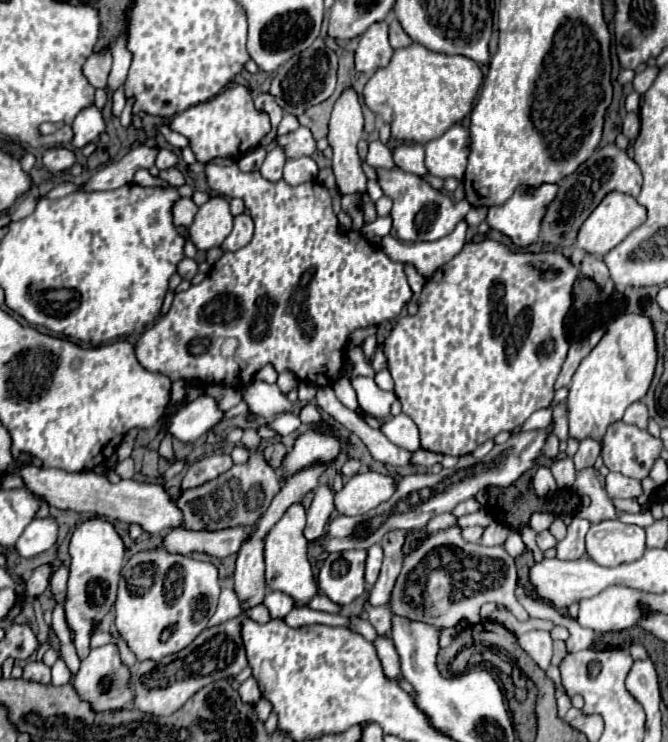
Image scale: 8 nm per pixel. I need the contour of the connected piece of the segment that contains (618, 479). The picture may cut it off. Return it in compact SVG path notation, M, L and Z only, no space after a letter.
M610 471L606 475L606 493L610 499L614 499L614 497L630 499L630 497L638 497L642 493L642 487L640 487L638 479Z

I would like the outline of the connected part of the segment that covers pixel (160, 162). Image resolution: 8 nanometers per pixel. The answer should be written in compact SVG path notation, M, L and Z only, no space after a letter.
M160 149L158 155L156 155L156 167L158 167L160 171L174 167L176 161L178 161L178 155L176 155L174 151L170 151L170 149Z

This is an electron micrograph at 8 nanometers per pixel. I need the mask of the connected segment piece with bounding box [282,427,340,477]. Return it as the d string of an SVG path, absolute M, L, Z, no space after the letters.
M310 427L306 433L302 433L296 439L294 449L284 457L284 471L286 475L294 475L296 471L322 461L322 463L332 463L340 451L340 439L328 433L322 433L316 427Z

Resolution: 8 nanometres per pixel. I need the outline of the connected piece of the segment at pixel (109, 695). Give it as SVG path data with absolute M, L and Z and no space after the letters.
M106 643L102 647L90 649L88 657L82 659L78 673L74 675L72 685L78 693L78 697L82 697L82 701L90 703L90 709L94 709L94 713L104 713L104 711L116 713L122 709L130 709L134 703L132 669L120 661L120 651L114 643Z

